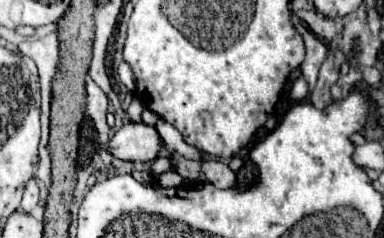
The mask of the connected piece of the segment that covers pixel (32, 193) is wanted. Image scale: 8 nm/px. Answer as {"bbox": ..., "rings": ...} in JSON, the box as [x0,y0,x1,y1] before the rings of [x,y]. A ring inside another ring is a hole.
{"bbox":[21,178,39,214],"rings":[[[33,178],[33,180],[27,184],[27,188],[25,188],[21,210],[27,212],[27,214],[31,214],[33,208],[37,206],[37,202],[39,202],[39,188],[37,188],[37,182],[35,182],[35,178]]]}

